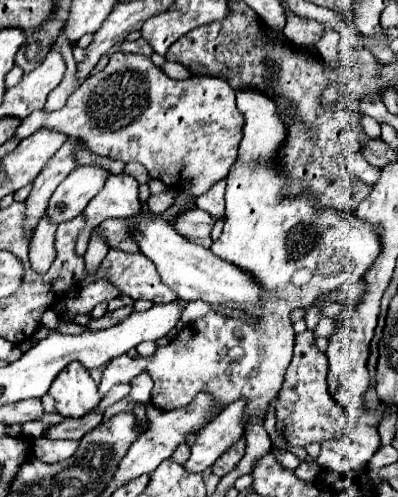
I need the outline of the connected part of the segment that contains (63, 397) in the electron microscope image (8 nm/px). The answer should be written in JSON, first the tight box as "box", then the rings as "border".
{"box":[48,362,100,418],"border":[[[70,362],[56,376],[48,394],[56,400],[56,410],[66,418],[80,418],[100,402],[98,388],[80,362]]]}

